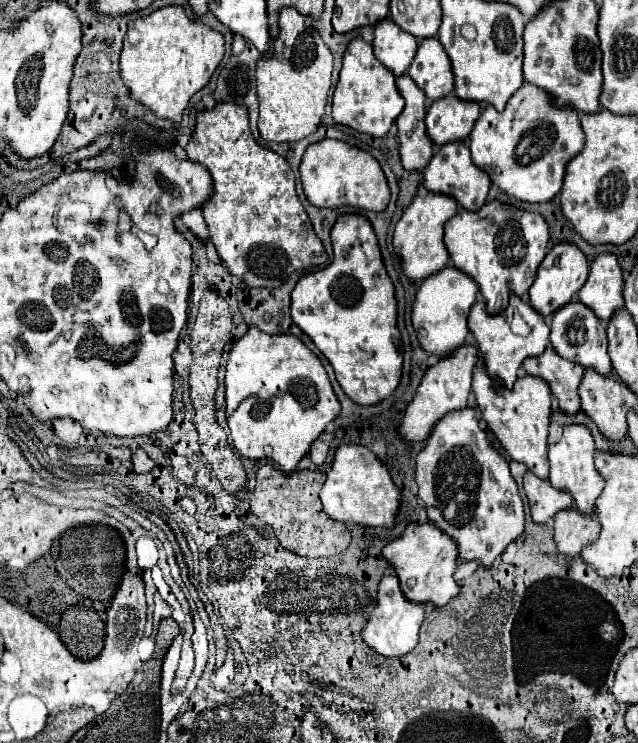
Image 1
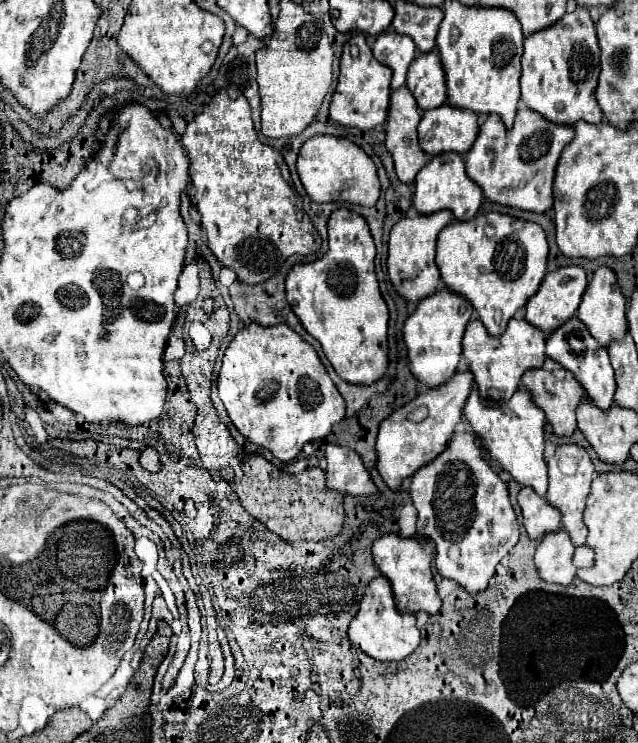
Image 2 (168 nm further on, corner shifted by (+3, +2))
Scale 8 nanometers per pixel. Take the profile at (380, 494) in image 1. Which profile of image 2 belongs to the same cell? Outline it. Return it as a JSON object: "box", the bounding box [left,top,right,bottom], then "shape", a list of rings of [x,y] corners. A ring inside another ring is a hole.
{"box":[326,446,378,498],"shape":[[[326,446],[326,486],[330,490],[366,498],[378,494],[376,484],[372,482],[362,458],[348,446]]]}

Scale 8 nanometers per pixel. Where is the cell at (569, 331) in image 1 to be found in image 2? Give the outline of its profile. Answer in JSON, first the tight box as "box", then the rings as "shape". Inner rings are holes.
{"box":[546,316,616,410],"shape":[[[572,316],[560,328],[556,328],[546,338],[546,356],[556,360],[558,364],[562,364],[566,370],[570,370],[576,376],[576,380],[584,386],[586,396],[596,402],[596,406],[600,406],[602,410],[612,406],[616,382],[614,382],[614,370],[610,364],[610,356],[608,356],[608,350],[604,346],[600,346],[596,342],[596,338],[592,338],[592,334],[584,326],[584,322],[580,322],[576,316]]]}

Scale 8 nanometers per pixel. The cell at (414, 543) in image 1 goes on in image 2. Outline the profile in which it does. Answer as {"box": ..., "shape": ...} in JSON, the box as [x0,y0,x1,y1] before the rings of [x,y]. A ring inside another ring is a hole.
{"box":[372,534,442,614],"shape":[[[386,534],[378,538],[372,546],[374,562],[378,570],[390,580],[396,606],[400,612],[428,612],[436,614],[442,606],[442,600],[436,590],[436,580],[432,572],[432,562],[436,556],[434,542],[430,538],[402,538],[400,534]]]}

